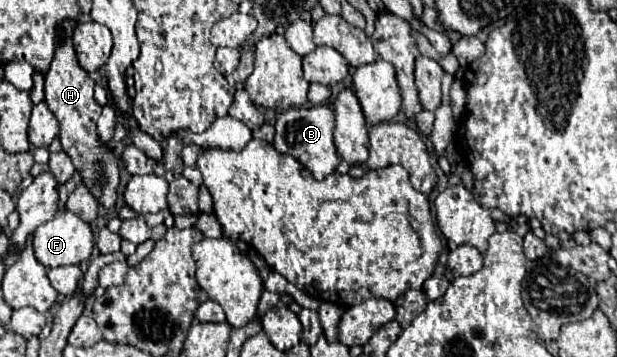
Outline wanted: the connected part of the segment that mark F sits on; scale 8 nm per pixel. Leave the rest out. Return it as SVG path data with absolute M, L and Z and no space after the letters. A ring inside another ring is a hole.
M63 210L59 212L51 222L39 226L33 232L33 250L39 264L45 268L53 266L69 266L69 264L81 264L91 258L93 250L93 232L87 222L83 222L77 214Z

